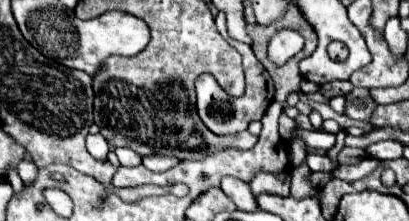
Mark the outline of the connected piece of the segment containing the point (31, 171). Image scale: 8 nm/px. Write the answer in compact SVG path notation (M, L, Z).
M21 160L19 166L17 166L17 170L19 170L19 176L21 176L23 182L33 182L35 180L37 166L31 160Z

